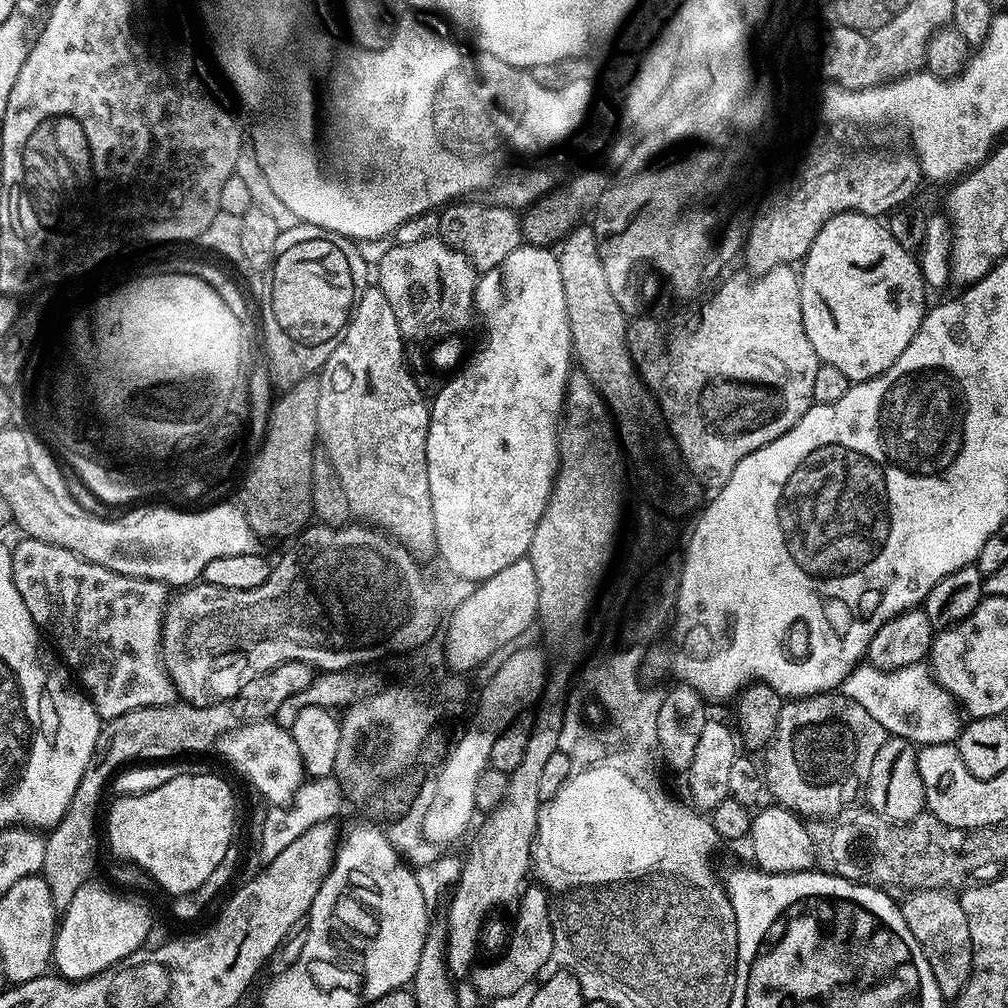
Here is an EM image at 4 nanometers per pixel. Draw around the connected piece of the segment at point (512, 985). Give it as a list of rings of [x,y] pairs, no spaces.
[[[539,887],[530,888],[527,889],[528,897],[526,892],[519,901],[520,909],[516,912],[512,937],[508,940],[508,949],[505,950],[504,956],[490,961],[489,964],[477,963],[471,969],[470,977],[472,976],[472,984],[476,987],[477,994],[488,1000],[504,1000],[507,996],[518,995],[532,979],[535,981],[545,971],[544,967],[549,967],[554,946],[550,900]]]

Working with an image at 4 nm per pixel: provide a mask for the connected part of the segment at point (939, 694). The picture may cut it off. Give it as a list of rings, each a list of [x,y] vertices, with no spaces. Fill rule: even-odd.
[[[861,663],[844,680],[842,692],[850,699],[857,700],[862,708],[883,726],[888,736],[901,736],[911,740],[917,746],[923,746],[926,744],[951,744],[960,734],[962,719],[960,720],[960,712],[956,709],[955,702],[952,701],[953,693],[933,675],[927,663],[911,664],[896,672],[881,672],[873,664]]]

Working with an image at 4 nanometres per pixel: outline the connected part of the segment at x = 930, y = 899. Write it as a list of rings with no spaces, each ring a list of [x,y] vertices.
[[[943,888],[913,892],[903,897],[902,911],[906,926],[910,926],[910,934],[914,934],[918,946],[922,946],[922,954],[926,954],[926,962],[930,962],[930,974],[934,974],[938,990],[945,1001],[955,1001],[967,986],[972,973],[970,926],[966,922],[959,895]]]

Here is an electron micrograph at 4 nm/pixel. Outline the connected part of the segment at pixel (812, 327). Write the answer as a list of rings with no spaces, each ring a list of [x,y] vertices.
[[[843,212],[818,234],[802,267],[798,275],[803,322],[821,364],[842,370],[849,382],[872,380],[890,370],[902,350],[914,342],[930,304],[921,261],[894,239],[883,219],[861,212]]]

